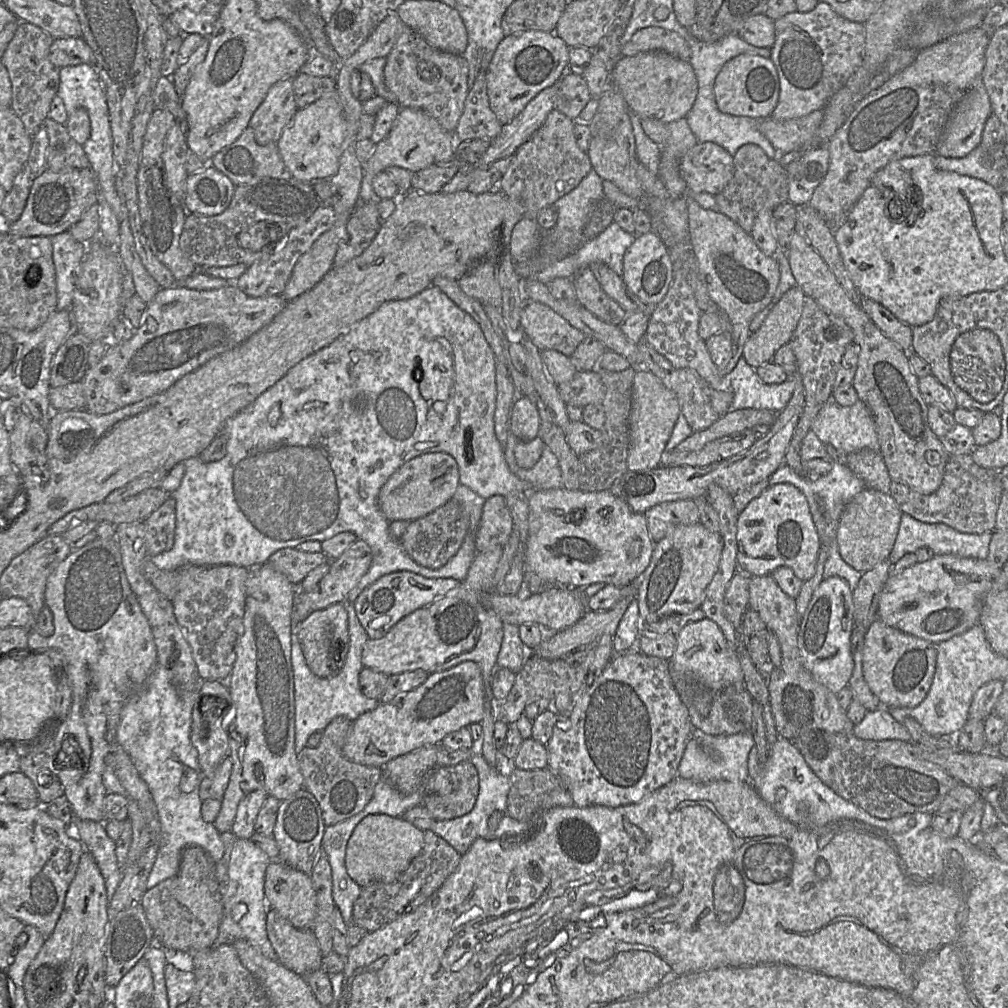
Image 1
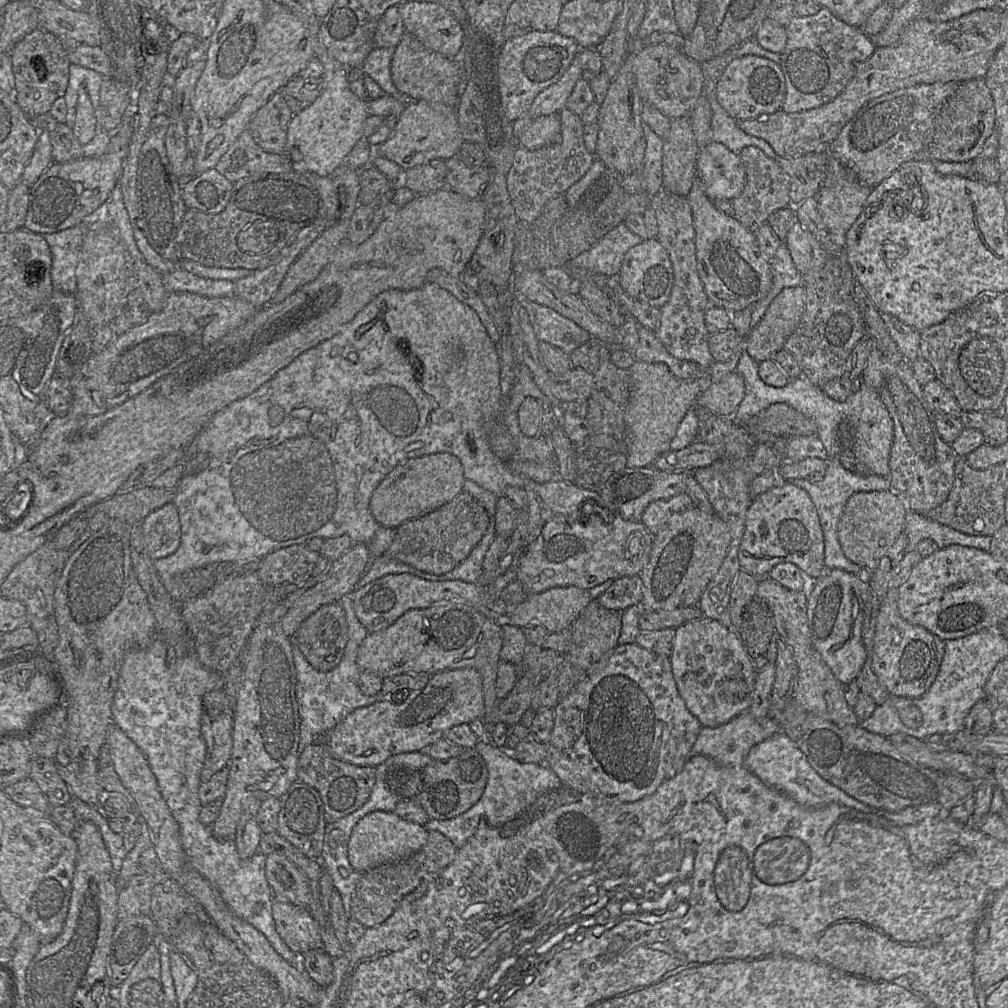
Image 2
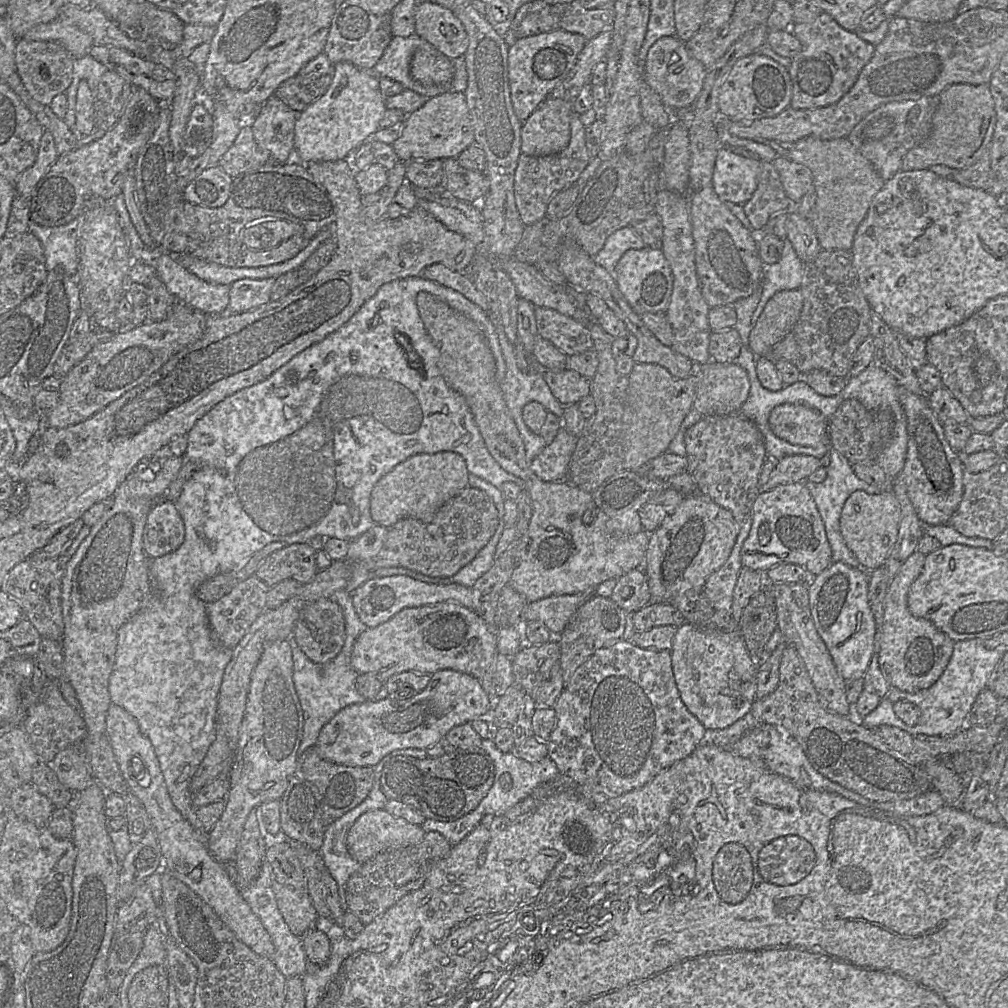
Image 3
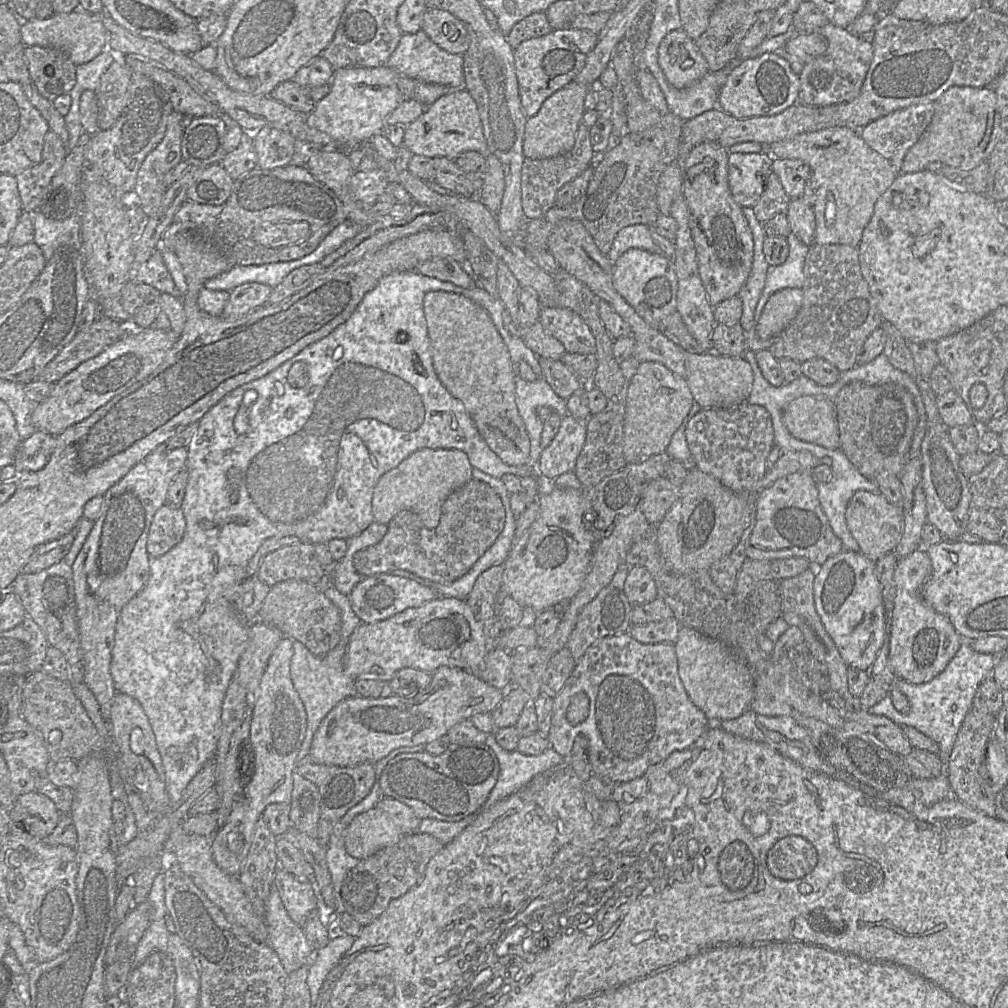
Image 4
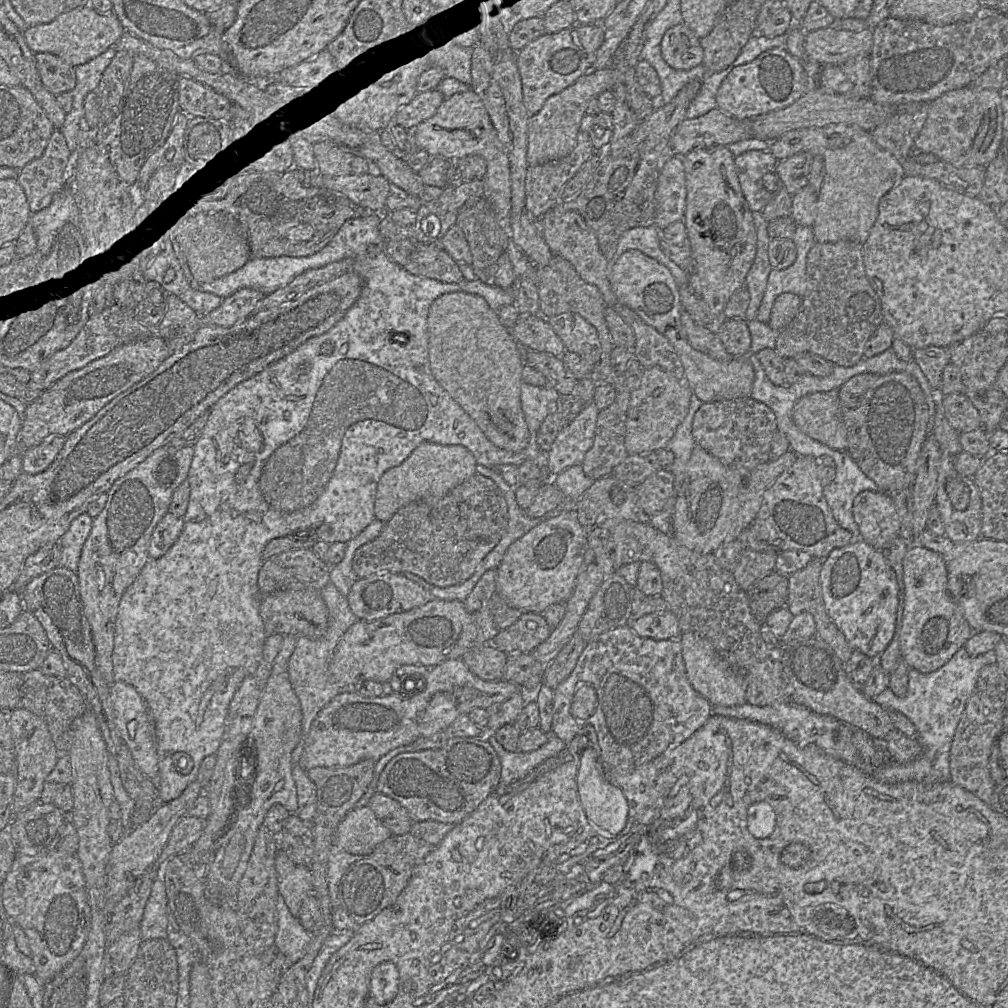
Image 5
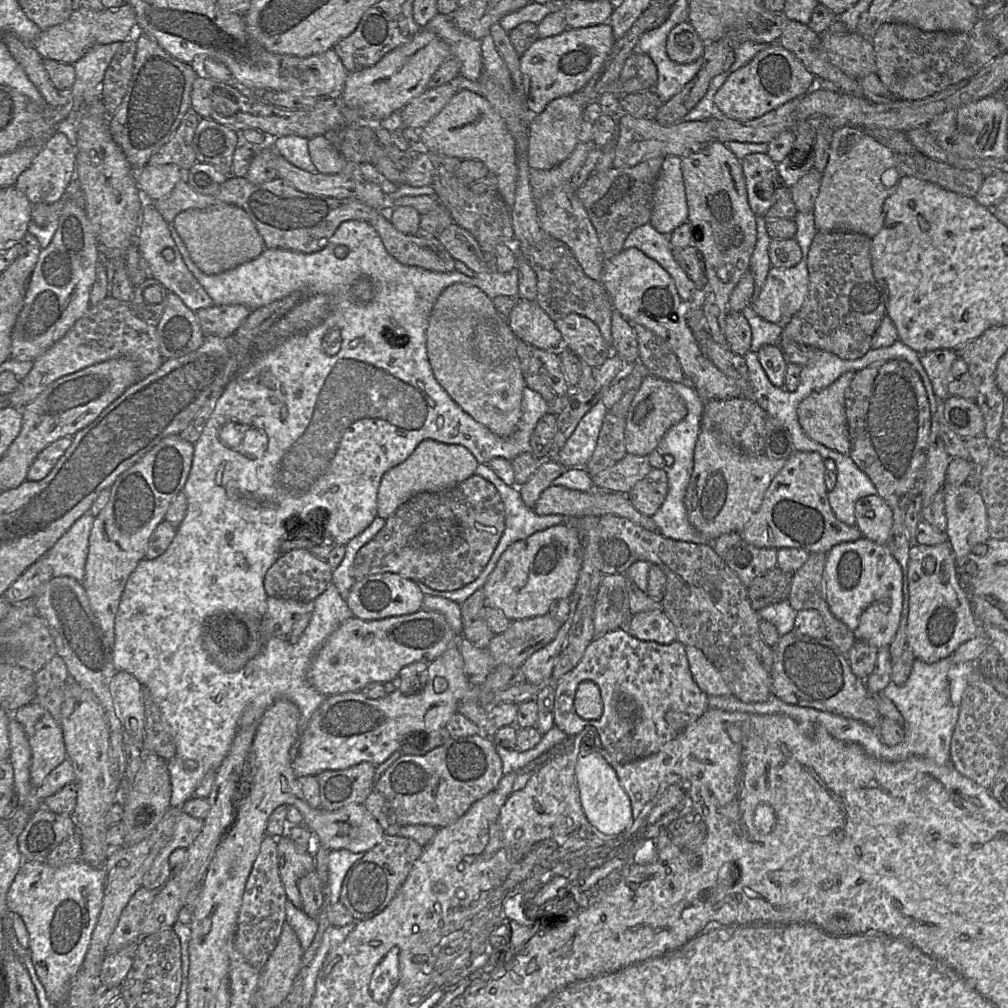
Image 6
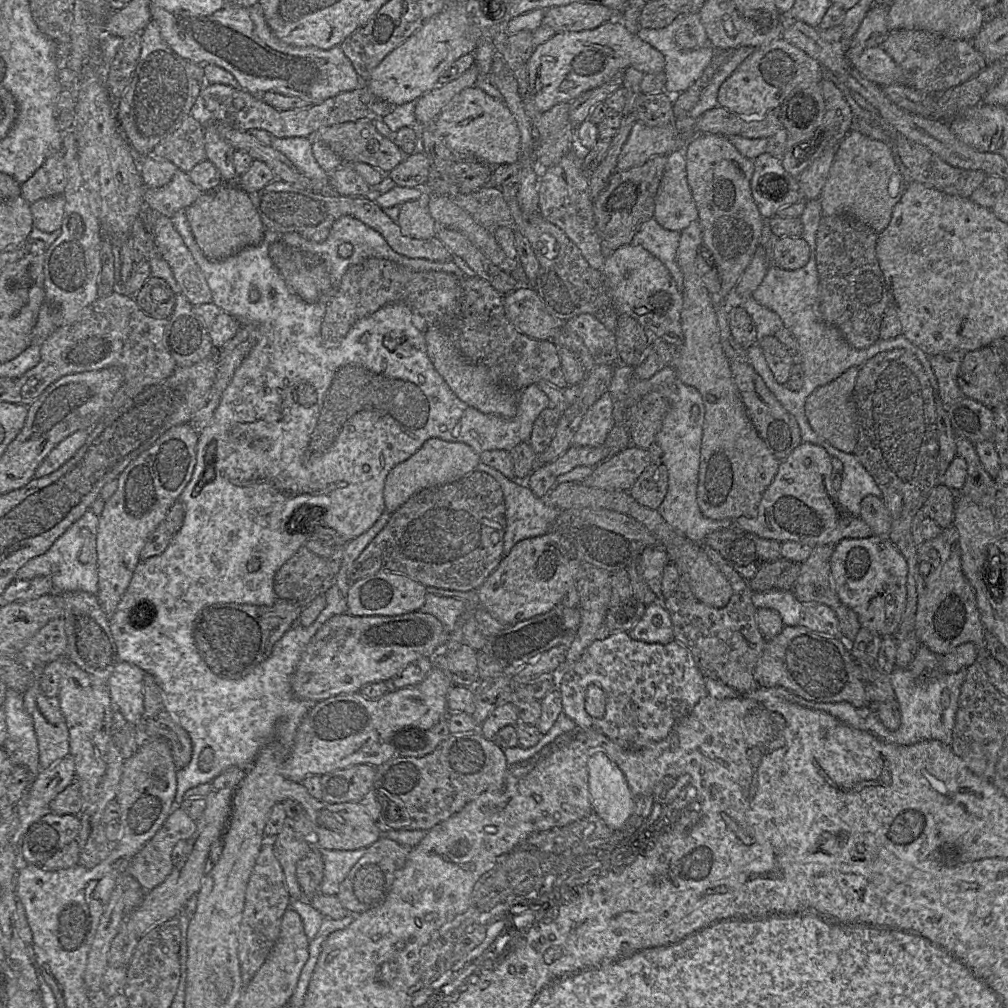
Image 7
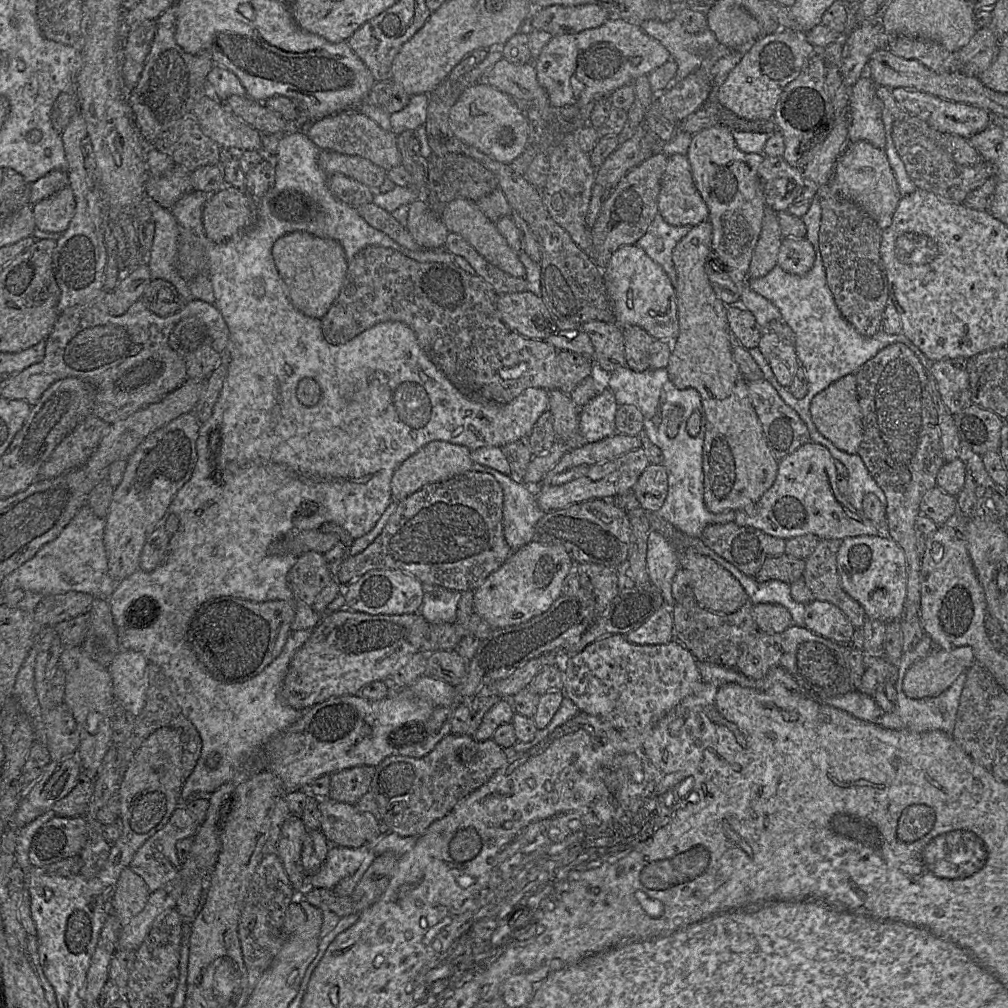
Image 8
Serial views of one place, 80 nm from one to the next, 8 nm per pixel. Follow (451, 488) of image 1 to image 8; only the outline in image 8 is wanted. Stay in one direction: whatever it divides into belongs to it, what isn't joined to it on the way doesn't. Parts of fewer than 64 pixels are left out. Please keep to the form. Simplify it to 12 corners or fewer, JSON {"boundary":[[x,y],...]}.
{"boundary":[[429,442],[394,471],[392,501],[470,471],[465,446]]}

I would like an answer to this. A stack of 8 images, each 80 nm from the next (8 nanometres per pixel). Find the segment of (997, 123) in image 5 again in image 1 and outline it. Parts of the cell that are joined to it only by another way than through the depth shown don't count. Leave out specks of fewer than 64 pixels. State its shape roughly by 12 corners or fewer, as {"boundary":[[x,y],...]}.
{"boundary":[[978,79],[951,111],[935,153],[979,146],[991,113]]}

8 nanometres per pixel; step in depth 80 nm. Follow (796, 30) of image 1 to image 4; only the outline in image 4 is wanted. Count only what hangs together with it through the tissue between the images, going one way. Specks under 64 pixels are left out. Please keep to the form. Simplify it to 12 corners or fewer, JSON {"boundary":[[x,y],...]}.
{"boundary":[[831,22],[822,56],[804,64],[798,103],[860,94],[872,43]]}

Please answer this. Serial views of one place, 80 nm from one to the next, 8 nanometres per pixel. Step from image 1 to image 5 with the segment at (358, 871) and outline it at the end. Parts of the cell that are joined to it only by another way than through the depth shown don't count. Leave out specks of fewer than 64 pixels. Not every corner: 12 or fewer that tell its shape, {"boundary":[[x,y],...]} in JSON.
{"boundary":[[367,805],[350,810],[334,841],[367,856],[392,833]]}

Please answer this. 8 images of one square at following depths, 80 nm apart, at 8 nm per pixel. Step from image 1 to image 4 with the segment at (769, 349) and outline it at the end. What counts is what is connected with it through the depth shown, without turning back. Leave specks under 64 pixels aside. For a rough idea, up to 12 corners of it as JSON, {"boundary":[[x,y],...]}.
{"boundary":[[801,288],[772,294],[755,325],[775,339],[795,319]]}

